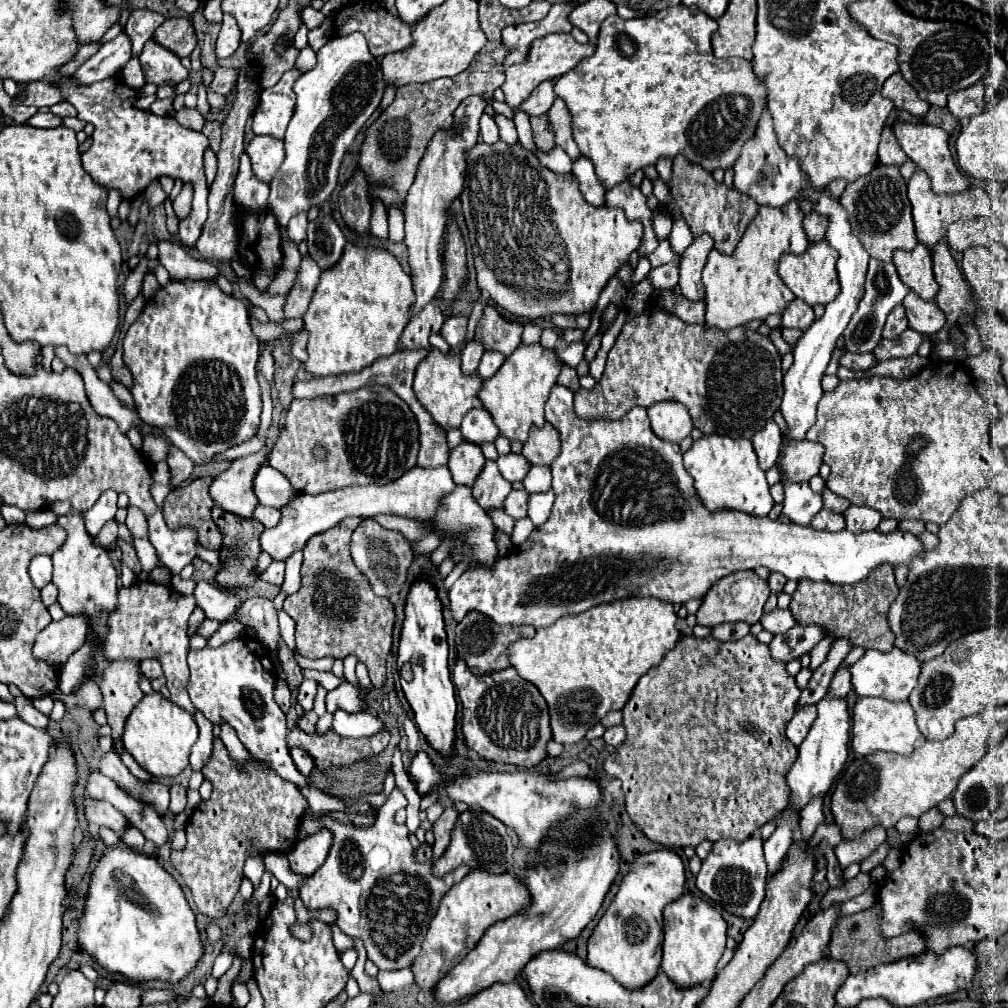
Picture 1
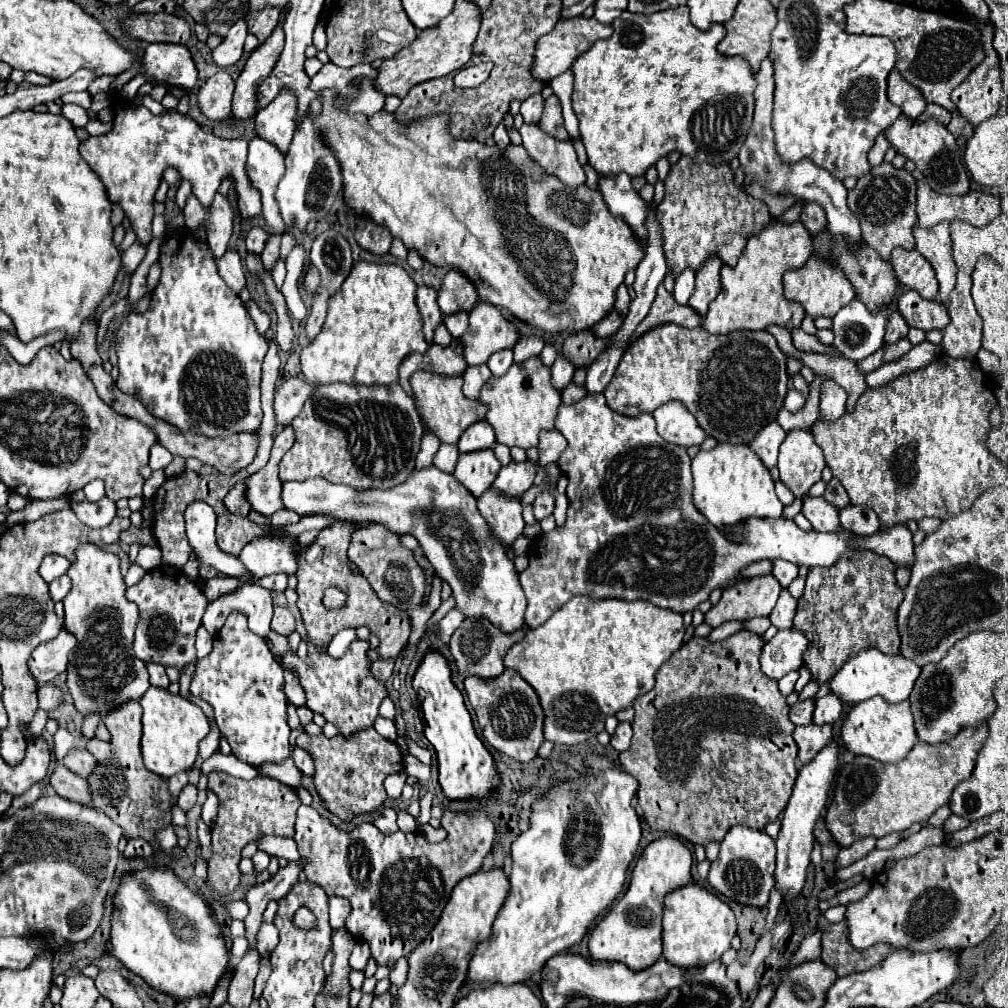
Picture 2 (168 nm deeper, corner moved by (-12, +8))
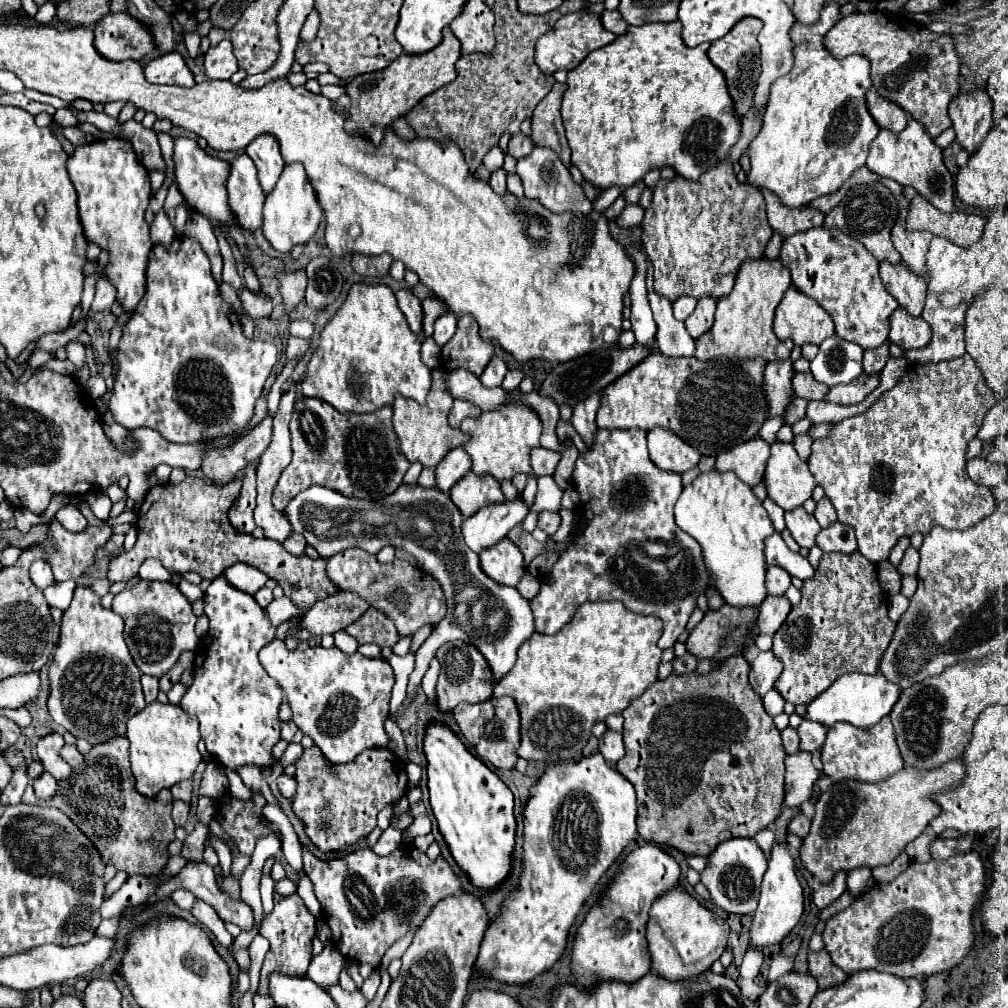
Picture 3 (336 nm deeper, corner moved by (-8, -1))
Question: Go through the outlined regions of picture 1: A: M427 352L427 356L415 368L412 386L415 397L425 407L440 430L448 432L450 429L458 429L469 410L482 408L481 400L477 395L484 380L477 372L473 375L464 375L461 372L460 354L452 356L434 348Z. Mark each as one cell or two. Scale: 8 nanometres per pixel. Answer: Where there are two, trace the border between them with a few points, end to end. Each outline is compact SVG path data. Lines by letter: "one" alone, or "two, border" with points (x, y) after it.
A: one

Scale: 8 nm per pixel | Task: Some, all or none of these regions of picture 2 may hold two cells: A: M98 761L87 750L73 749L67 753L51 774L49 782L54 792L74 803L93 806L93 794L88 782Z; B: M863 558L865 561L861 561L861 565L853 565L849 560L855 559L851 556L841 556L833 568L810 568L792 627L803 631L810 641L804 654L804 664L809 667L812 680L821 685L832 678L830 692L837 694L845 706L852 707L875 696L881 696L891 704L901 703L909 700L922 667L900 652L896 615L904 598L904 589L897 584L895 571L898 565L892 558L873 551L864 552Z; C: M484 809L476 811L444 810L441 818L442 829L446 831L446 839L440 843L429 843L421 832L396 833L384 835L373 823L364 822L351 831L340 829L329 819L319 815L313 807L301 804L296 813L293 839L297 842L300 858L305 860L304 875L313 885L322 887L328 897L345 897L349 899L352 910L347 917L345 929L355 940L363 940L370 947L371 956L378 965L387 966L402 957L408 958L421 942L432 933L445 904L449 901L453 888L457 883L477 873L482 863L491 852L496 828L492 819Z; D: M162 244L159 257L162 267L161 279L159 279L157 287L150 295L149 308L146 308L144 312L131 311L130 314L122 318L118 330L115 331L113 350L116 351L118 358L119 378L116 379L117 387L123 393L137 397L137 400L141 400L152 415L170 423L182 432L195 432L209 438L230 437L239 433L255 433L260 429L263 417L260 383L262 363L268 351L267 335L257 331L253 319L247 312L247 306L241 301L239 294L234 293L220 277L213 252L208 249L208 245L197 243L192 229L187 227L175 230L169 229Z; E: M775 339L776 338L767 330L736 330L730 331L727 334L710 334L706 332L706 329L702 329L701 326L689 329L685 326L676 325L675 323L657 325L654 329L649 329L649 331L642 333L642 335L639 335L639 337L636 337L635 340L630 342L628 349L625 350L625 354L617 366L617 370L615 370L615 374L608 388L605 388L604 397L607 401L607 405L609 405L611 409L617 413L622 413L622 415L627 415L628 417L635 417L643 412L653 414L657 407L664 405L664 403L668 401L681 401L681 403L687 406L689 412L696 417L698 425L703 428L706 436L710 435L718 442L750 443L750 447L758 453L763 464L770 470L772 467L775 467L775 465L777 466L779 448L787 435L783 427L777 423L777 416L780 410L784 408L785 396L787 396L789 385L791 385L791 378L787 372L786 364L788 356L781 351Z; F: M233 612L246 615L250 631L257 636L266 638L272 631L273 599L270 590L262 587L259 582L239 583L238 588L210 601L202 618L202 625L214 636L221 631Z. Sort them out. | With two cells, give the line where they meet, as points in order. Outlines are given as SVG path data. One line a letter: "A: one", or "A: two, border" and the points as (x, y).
A: two, border (60, 763), (77, 775), (87, 779)
B: two, border (900, 652), (887, 654), (876, 647), (859, 651), (831, 677)
C: one
D: one
E: two, border (776, 420), (769, 422), (749, 442)
F: one

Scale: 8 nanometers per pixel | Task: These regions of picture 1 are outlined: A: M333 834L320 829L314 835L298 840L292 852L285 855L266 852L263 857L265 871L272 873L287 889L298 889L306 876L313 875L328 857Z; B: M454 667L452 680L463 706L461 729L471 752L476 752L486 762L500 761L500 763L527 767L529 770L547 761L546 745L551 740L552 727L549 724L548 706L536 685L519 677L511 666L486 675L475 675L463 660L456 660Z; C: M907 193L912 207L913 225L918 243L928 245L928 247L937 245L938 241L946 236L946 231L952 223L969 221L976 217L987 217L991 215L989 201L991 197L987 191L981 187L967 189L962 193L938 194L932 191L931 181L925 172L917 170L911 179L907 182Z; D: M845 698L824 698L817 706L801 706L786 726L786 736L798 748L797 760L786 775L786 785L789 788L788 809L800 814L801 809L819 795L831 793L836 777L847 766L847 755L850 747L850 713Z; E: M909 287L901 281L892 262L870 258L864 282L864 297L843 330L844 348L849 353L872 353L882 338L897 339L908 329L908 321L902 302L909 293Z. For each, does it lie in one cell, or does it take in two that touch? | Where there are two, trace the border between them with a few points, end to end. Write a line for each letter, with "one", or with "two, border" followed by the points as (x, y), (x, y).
A: two, border (285, 855), (287, 865), (294, 872), (306, 875)
B: one
C: one
D: two, border (816, 706), (817, 716), (798, 747)
E: two, border (901, 304), (897, 304), (888, 313), (880, 332), (882, 337)

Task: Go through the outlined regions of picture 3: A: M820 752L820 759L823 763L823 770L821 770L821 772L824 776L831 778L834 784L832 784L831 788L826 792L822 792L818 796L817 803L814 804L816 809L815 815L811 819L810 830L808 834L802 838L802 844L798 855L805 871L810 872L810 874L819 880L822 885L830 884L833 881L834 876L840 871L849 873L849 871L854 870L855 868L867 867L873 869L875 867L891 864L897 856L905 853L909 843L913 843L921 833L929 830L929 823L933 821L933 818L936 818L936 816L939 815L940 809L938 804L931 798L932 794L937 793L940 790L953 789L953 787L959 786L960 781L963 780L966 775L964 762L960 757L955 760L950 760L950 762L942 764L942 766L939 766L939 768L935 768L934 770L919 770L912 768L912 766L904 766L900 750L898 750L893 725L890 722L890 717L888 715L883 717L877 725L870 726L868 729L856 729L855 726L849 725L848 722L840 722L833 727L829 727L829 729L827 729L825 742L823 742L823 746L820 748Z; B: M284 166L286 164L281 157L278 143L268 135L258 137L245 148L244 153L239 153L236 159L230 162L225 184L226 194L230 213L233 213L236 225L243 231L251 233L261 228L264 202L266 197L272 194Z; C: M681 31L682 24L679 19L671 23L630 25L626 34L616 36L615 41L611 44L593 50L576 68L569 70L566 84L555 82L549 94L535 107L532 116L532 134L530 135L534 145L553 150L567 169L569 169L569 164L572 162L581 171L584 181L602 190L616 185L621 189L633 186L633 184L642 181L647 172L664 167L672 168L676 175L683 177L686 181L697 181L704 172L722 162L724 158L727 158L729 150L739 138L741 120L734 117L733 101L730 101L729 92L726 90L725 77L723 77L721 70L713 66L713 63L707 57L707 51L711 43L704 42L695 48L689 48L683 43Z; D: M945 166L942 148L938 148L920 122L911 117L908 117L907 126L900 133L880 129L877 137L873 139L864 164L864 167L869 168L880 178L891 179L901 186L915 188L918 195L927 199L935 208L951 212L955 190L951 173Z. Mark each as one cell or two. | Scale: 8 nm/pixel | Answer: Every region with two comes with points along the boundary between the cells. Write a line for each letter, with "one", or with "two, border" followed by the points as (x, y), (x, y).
A: two, border (904, 767), (879, 781), (860, 782), (842, 780), (834, 783)
B: two, border (244, 152), (253, 163), (256, 170), (257, 183), (266, 196)
C: two, border (566, 84), (559, 112), (567, 145), (570, 149), (570, 161)
D: one

